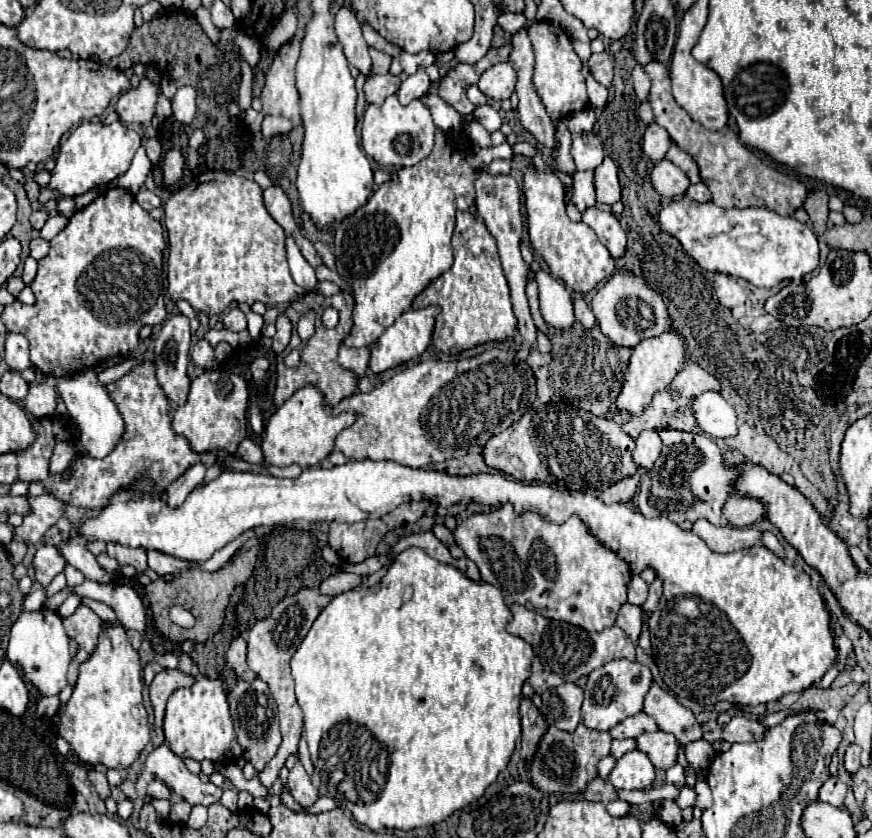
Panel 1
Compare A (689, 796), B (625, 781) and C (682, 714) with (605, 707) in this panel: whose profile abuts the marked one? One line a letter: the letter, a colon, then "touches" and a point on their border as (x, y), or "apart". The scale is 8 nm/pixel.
A: apart
B: apart
C: touches (645, 696)

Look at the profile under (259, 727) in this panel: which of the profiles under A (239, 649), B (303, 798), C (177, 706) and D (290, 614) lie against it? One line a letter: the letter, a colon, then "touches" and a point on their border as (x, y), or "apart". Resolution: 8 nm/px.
A: touches (247, 681)
B: apart
C: touches (233, 724)
D: touches (278, 721)

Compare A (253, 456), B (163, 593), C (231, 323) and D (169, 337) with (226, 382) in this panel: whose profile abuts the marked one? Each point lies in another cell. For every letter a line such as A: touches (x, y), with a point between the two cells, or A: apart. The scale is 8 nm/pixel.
A: touches (239, 445)
B: apart
C: apart
D: touches (186, 395)

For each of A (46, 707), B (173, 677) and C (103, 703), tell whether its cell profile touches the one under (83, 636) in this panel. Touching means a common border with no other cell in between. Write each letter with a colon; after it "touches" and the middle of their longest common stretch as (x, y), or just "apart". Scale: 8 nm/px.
A: apart
B: apart
C: touches (98, 639)

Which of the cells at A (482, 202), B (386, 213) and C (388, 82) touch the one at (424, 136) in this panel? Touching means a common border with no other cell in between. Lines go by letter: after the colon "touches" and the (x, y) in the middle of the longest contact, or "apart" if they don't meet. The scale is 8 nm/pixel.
A: apart
B: touches (424, 157)
C: touches (384, 101)

